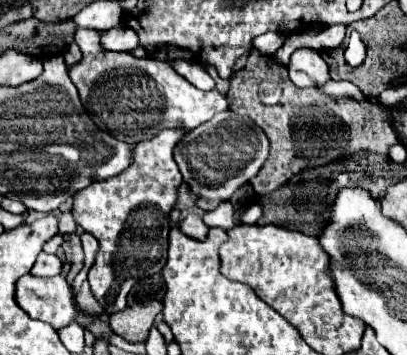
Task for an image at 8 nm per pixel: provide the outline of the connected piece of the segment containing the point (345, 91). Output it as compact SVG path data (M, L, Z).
M329 81L329 83L325 83L319 89L323 93L327 93L327 95L331 95L331 97L353 97L353 99L361 101L363 105L369 105L369 101L365 99L365 95L355 85L351 85L347 81Z

